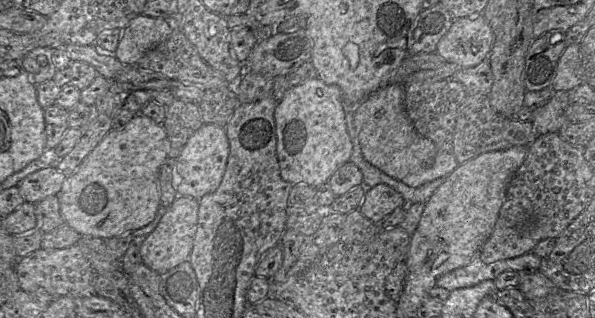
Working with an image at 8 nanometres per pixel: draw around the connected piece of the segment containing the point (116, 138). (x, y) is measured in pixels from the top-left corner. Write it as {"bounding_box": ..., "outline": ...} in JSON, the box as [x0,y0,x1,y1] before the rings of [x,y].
{"bounding_box":[57,113,168,239],"outline":[[[141,113],[135,114],[123,128],[109,131],[78,168],[64,180],[57,195],[65,223],[82,236],[103,239],[131,234],[148,225],[161,207],[159,178],[167,157],[168,139],[163,125]]]}

